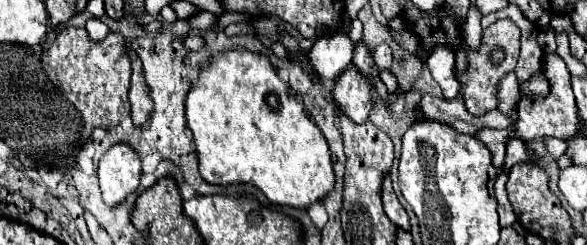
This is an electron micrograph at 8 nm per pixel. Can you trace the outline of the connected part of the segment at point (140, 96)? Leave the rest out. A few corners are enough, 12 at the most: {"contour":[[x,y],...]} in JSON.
{"contour":[[131,55],[131,119],[135,127],[147,121],[151,101],[145,89],[139,57]]}

